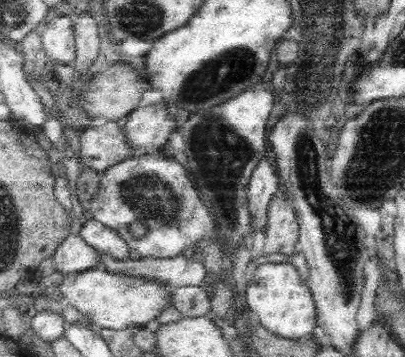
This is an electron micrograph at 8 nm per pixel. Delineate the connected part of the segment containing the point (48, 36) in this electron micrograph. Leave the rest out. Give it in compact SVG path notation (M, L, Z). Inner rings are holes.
M59 16L44 26L44 48L51 61L73 65L77 57L74 16Z

